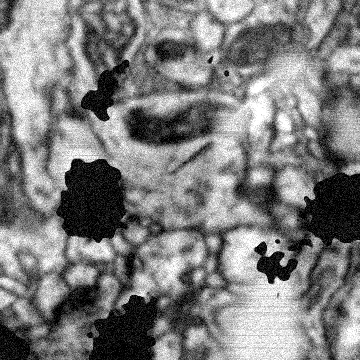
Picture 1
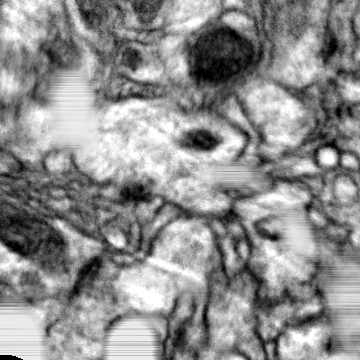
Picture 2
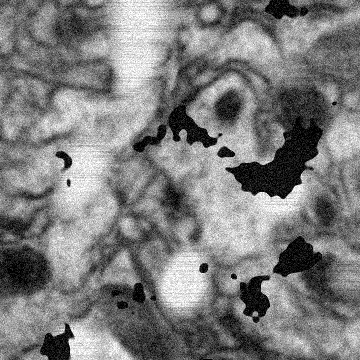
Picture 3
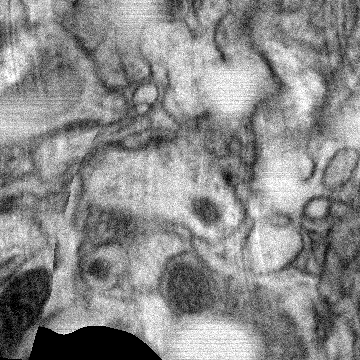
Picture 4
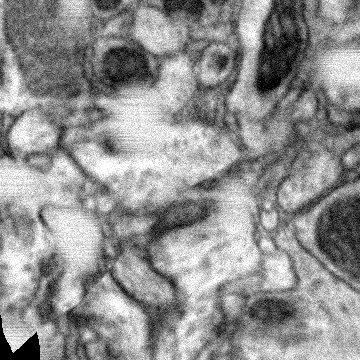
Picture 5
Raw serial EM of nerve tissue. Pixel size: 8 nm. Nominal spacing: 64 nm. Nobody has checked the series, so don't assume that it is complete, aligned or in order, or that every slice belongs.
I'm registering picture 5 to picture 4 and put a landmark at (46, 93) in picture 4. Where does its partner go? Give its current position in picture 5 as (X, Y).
(337, 229)

